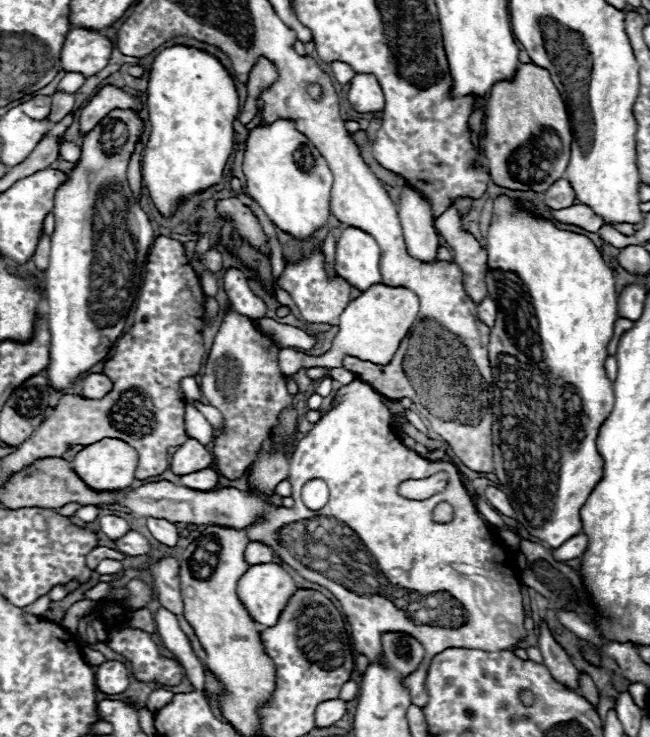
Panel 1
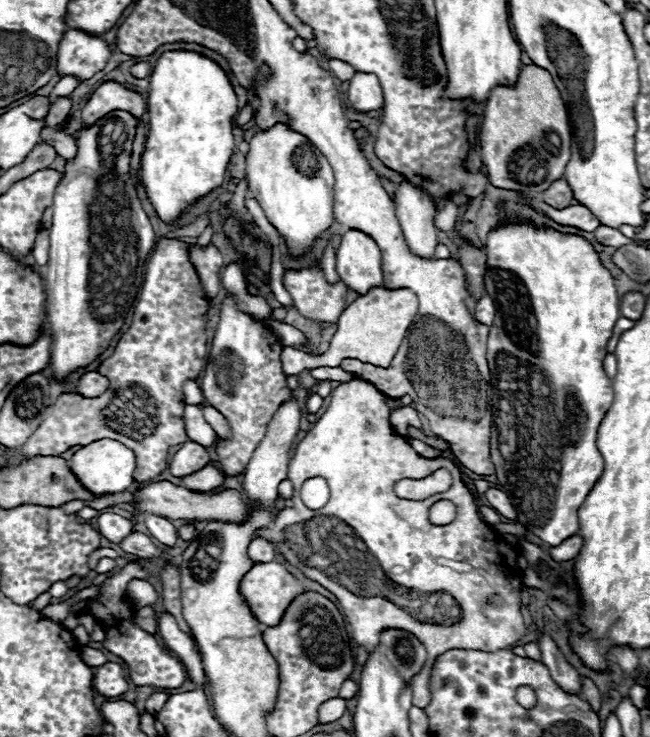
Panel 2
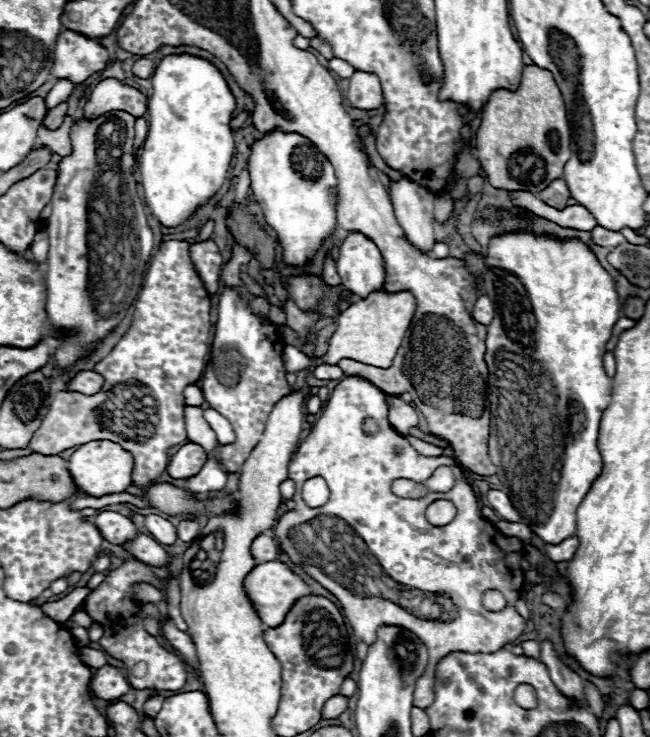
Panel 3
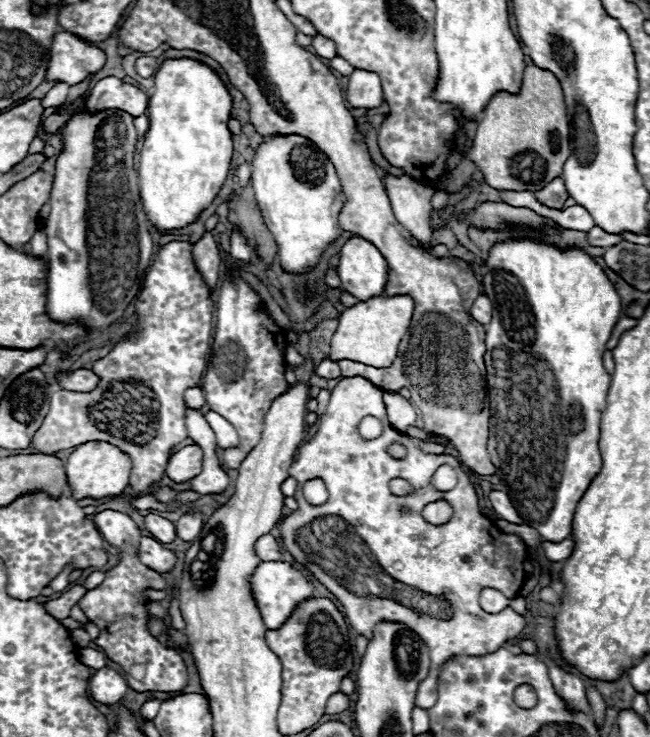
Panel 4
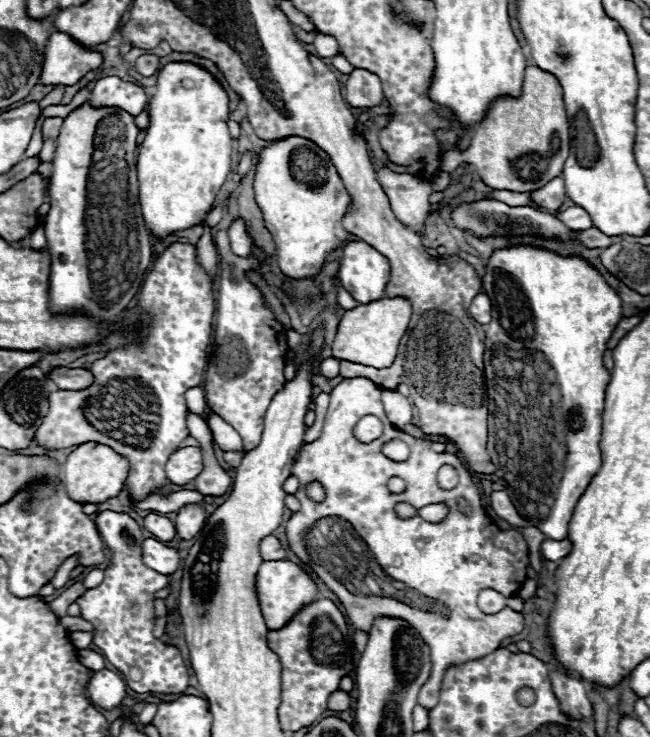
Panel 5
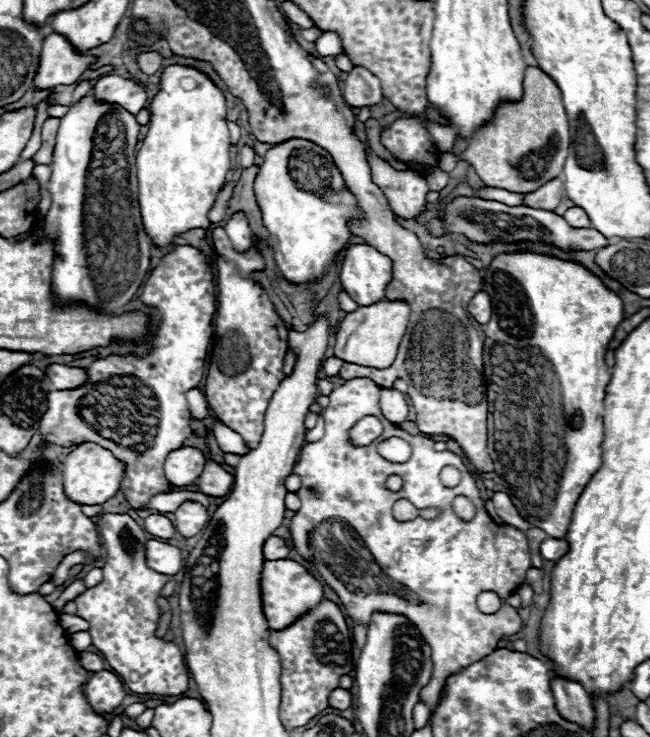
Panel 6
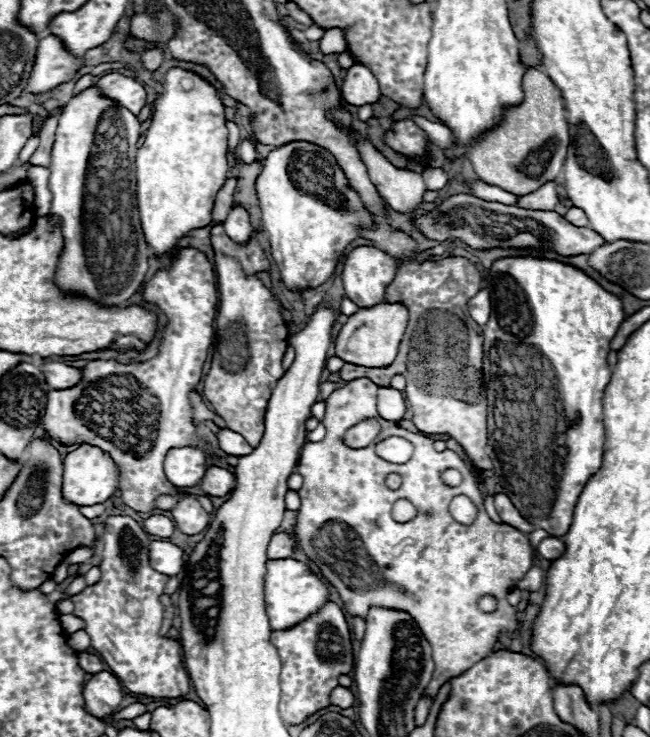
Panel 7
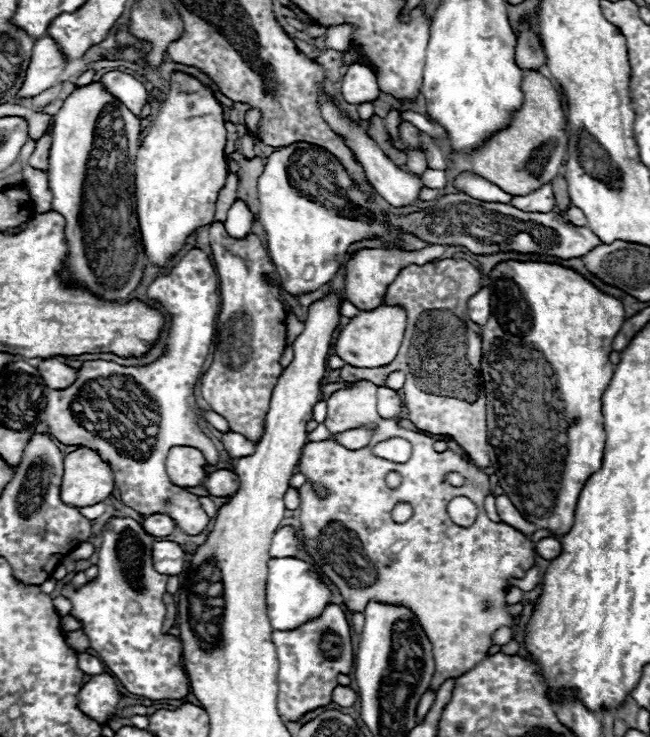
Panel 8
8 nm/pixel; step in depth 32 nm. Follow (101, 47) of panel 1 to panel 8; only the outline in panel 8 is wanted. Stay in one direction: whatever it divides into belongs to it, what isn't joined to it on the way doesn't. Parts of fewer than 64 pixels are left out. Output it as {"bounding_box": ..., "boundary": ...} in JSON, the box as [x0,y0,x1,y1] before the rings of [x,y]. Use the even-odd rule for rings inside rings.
{"bounding_box":[16,36,66,100],"boundary":[[[50,36],[36,40],[24,84],[18,90],[16,100],[32,98],[32,96],[38,96],[40,92],[52,88],[58,82],[58,76],[62,74],[64,66],[66,66],[66,62],[62,60],[62,56],[56,50],[56,44]]]}

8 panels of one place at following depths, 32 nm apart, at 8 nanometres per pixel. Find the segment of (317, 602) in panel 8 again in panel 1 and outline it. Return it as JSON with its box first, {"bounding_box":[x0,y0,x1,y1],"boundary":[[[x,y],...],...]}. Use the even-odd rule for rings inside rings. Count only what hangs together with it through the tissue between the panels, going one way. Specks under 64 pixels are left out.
{"bounding_box":[238,562,300,626],"boundary":[[[266,562],[266,564],[254,564],[248,568],[248,572],[238,580],[238,596],[248,608],[250,616],[262,624],[262,626],[274,626],[286,608],[288,600],[294,596],[294,592],[300,586],[294,582],[294,578],[276,562]]]}

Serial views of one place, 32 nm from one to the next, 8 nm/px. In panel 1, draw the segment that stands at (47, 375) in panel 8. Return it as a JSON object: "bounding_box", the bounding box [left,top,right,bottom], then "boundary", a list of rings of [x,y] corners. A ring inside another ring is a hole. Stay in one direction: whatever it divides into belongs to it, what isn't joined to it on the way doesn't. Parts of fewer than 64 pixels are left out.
{"bounding_box":[82,372,112,398],"boundary":[[[92,372],[82,380],[82,396],[86,398],[100,398],[110,390],[112,390],[112,382],[104,374]]]}

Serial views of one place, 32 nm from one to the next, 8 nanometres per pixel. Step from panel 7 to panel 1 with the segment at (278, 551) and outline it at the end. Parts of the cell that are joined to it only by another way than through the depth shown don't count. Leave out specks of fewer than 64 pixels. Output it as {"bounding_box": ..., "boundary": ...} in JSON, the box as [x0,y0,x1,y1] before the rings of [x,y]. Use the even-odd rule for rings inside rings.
{"bounding_box":[246,542,274,564],"boundary":[[[250,542],[246,546],[246,560],[250,564],[264,564],[264,562],[272,562],[274,560],[274,550],[268,544],[262,542]]]}

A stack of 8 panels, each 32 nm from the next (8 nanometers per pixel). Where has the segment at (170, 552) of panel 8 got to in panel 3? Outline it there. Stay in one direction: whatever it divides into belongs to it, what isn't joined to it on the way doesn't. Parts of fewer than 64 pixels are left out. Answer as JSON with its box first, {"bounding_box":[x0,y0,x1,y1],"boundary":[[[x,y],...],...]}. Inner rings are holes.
{"bounding_box":[130,534,170,568],"boundary":[[[140,534],[130,548],[132,548],[134,556],[148,566],[156,566],[156,568],[168,568],[170,566],[170,554],[156,540],[152,540],[146,534]]]}

